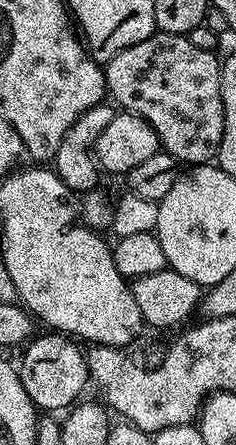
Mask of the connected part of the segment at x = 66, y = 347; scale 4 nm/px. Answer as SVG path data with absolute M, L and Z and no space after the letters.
M63 333L46 334L37 335L22 348L23 360L17 363L17 370L21 385L25 385L25 393L29 393L36 408L43 413L59 413L70 408L82 396L79 394L89 387L87 357L74 338Z

